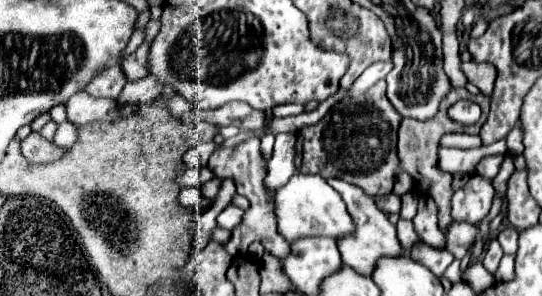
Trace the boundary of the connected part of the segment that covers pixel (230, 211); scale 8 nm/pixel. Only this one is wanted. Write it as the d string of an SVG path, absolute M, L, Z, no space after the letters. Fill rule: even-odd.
M228 205L220 215L218 215L218 227L222 227L222 229L234 229L238 223L240 223L240 219L242 219L242 215L244 215L244 211L240 209L240 207L236 207L236 205Z

